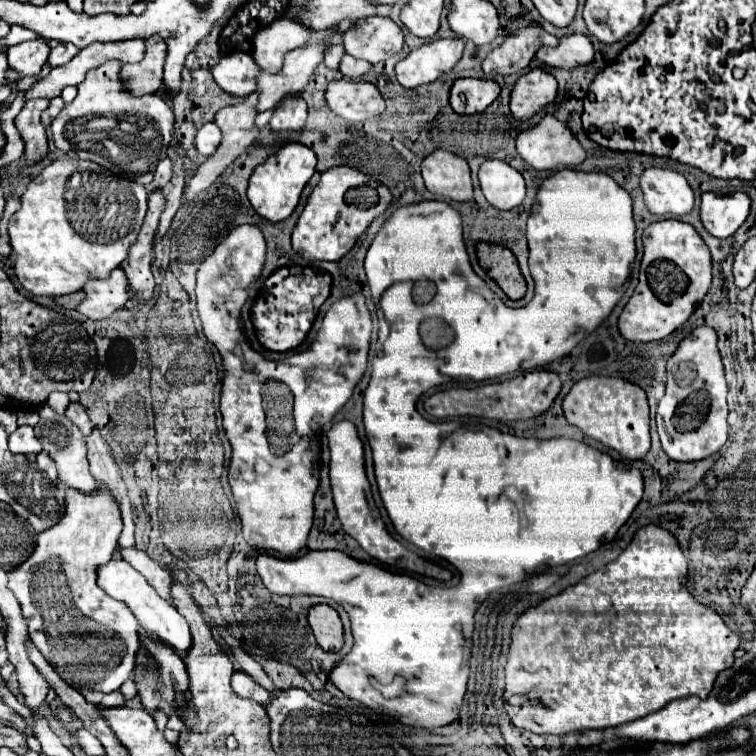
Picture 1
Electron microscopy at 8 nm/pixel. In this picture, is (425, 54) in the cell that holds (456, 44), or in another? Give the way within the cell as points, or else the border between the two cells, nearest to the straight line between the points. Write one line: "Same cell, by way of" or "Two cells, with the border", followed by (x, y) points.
Same cell, by way of (441, 53)

